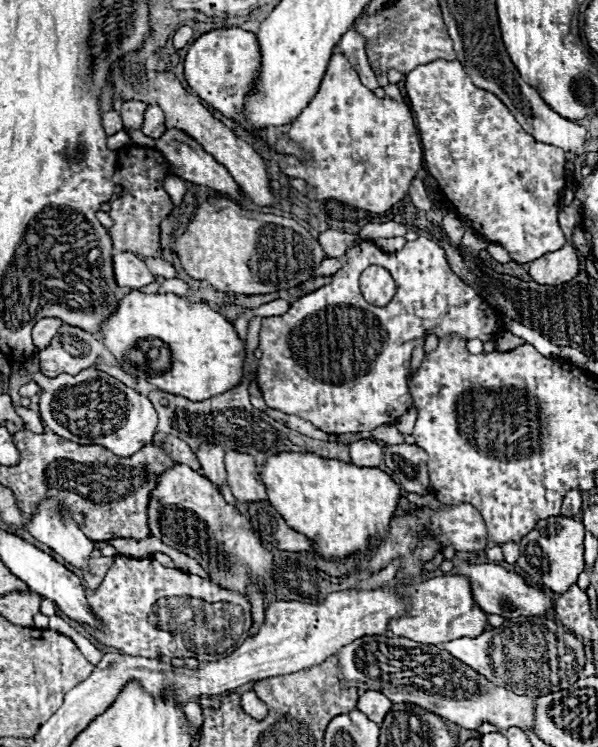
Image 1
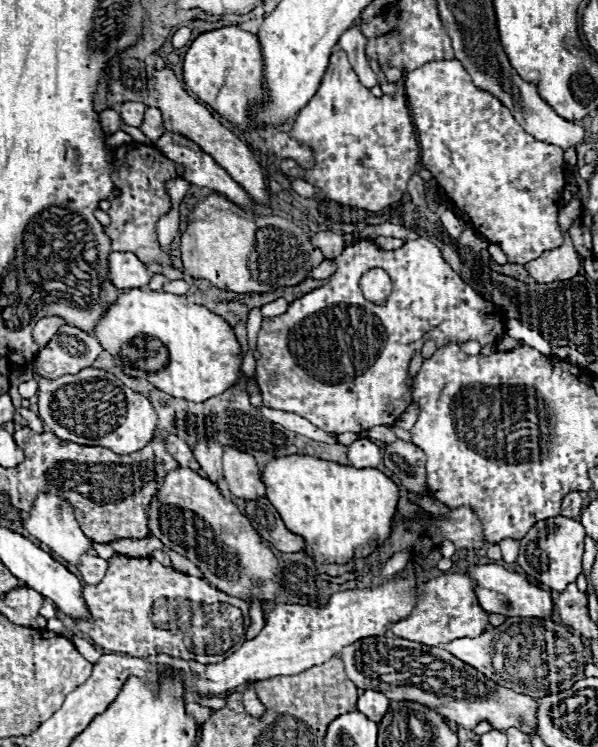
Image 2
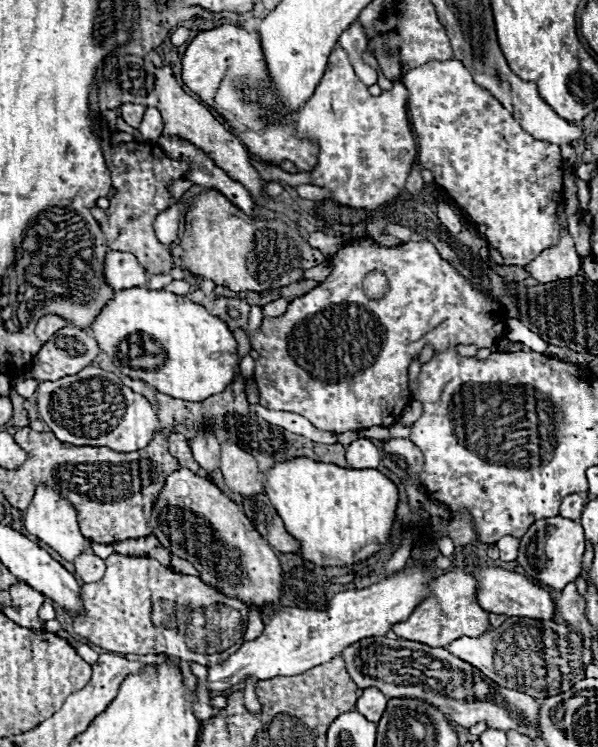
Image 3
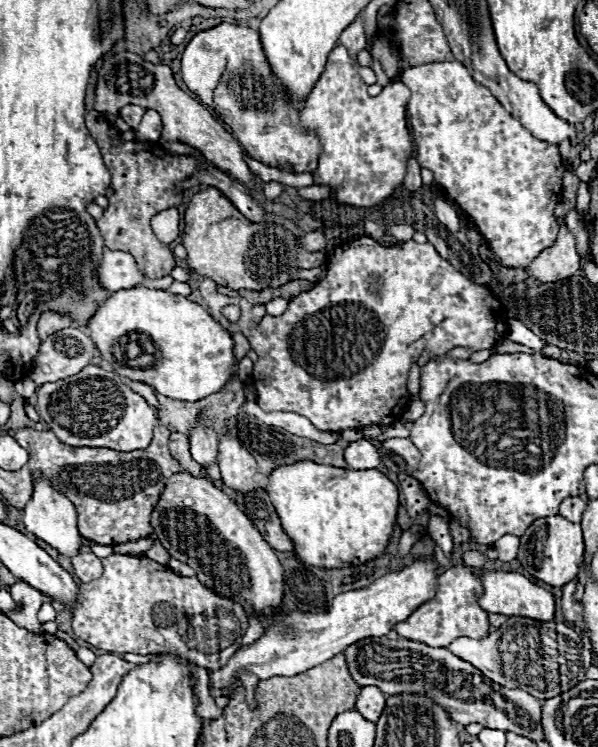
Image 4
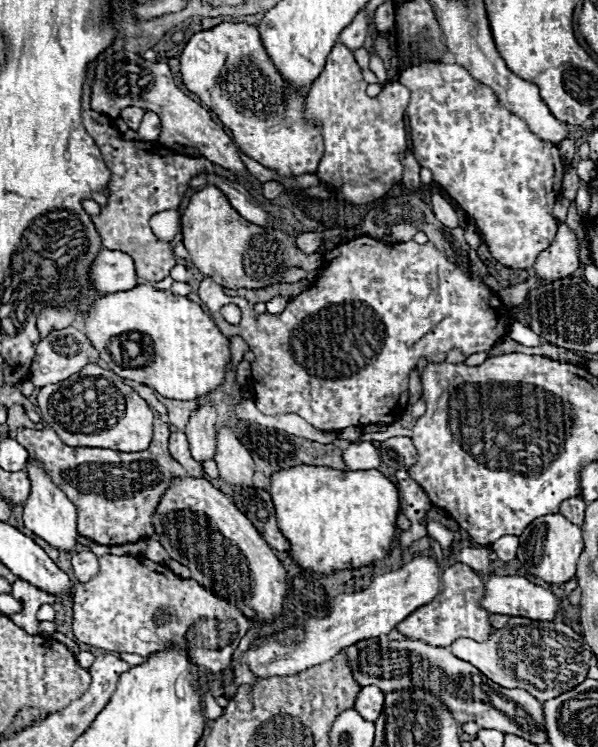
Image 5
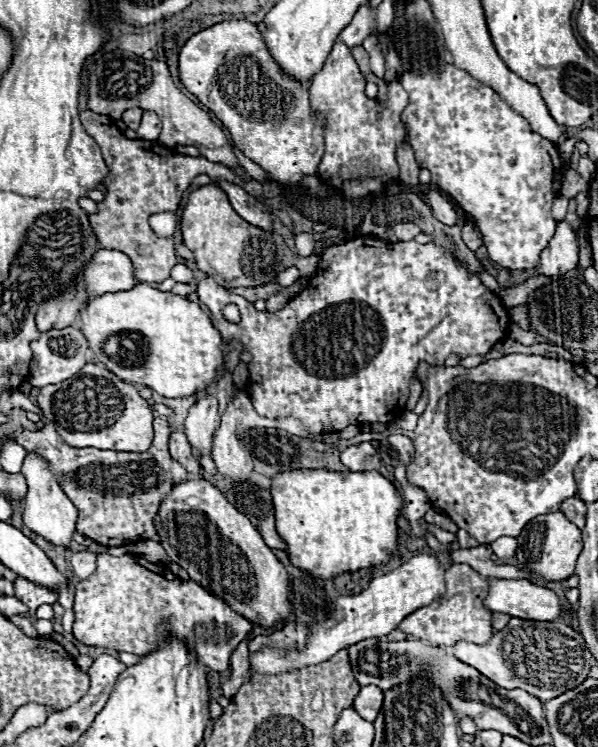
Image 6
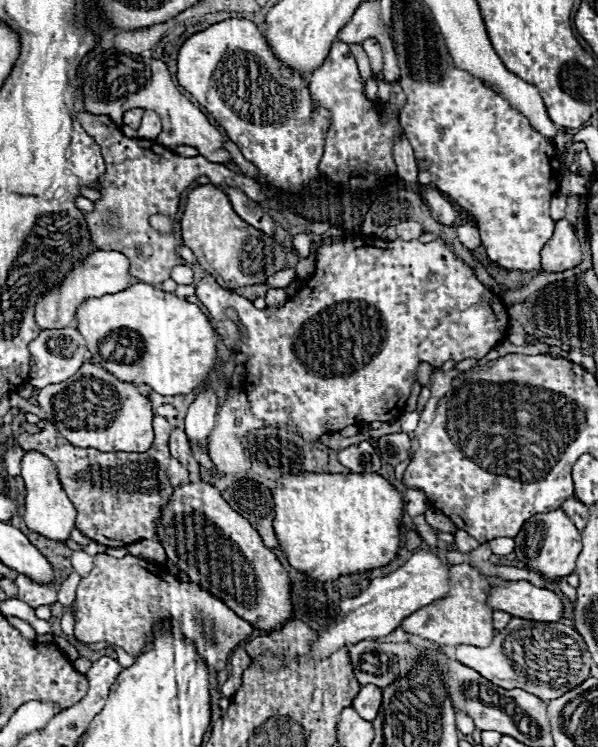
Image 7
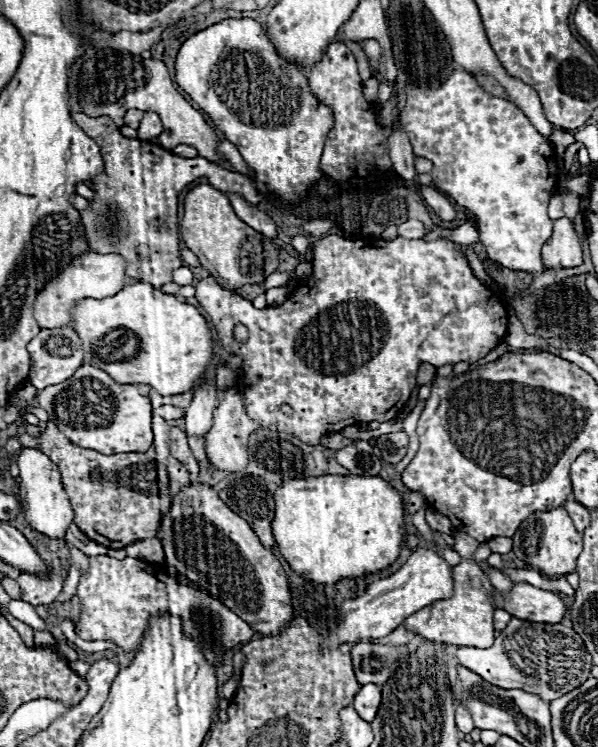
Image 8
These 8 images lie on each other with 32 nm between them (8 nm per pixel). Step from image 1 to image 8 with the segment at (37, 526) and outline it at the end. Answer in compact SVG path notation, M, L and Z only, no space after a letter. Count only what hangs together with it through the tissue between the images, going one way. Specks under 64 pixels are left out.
M24 448L18 458L18 466L20 466L22 488L26 488L24 516L26 516L28 526L48 538L64 540L66 530L74 522L74 510L64 492L64 486L60 480L60 470L56 468L56 464L52 464L52 460L48 460L48 456L44 456L44 452L40 452L36 448Z

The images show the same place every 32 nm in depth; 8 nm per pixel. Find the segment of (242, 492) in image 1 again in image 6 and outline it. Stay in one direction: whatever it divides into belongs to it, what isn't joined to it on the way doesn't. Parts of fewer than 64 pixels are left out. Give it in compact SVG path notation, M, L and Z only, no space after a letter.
M240 392L240 394L236 396L236 400L232 400L232 404L230 404L230 406L226 408L226 412L222 414L220 426L218 426L216 434L214 434L214 450L212 450L212 460L216 462L220 476L230 478L234 484L248 482L248 480L250 480L250 474L252 474L252 470L254 470L252 456L250 456L248 448L244 448L244 444L242 444L242 440L240 440L240 436L238 436L238 434L240 434L240 428L254 428L254 426L284 426L284 430L288 430L288 432L292 432L292 434L296 434L296 436L304 436L304 438L308 436L308 438L312 438L312 440L316 440L316 442L324 442L324 438L326 438L326 434L310 434L310 432L306 430L306 426L304 426L298 418L294 418L294 416L284 416L284 418L276 418L276 420L260 416L260 414L254 410L250 398Z

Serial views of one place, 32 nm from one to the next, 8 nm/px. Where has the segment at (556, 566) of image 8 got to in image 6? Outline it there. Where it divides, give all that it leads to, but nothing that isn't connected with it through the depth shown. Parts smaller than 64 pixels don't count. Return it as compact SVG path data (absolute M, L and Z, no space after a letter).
M562 512L536 516L536 520L530 520L516 540L518 540L516 558L524 564L528 572L538 574L548 582L562 582L574 574L578 554L582 552L582 536L580 528L566 520Z

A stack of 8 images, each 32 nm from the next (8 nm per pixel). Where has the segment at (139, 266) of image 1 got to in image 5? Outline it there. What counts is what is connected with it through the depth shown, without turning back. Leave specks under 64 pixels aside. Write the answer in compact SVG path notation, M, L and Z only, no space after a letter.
M106 248L96 258L90 270L90 280L100 292L120 292L142 284L142 280L136 274L132 256L120 250Z

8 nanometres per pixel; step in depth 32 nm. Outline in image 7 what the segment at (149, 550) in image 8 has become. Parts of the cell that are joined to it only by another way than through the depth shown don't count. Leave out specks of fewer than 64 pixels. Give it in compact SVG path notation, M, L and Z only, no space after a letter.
M140 540L140 542L134 542L128 546L128 552L132 556L138 556L138 558L144 558L148 562L166 562L166 552L164 548L160 546L158 540Z

